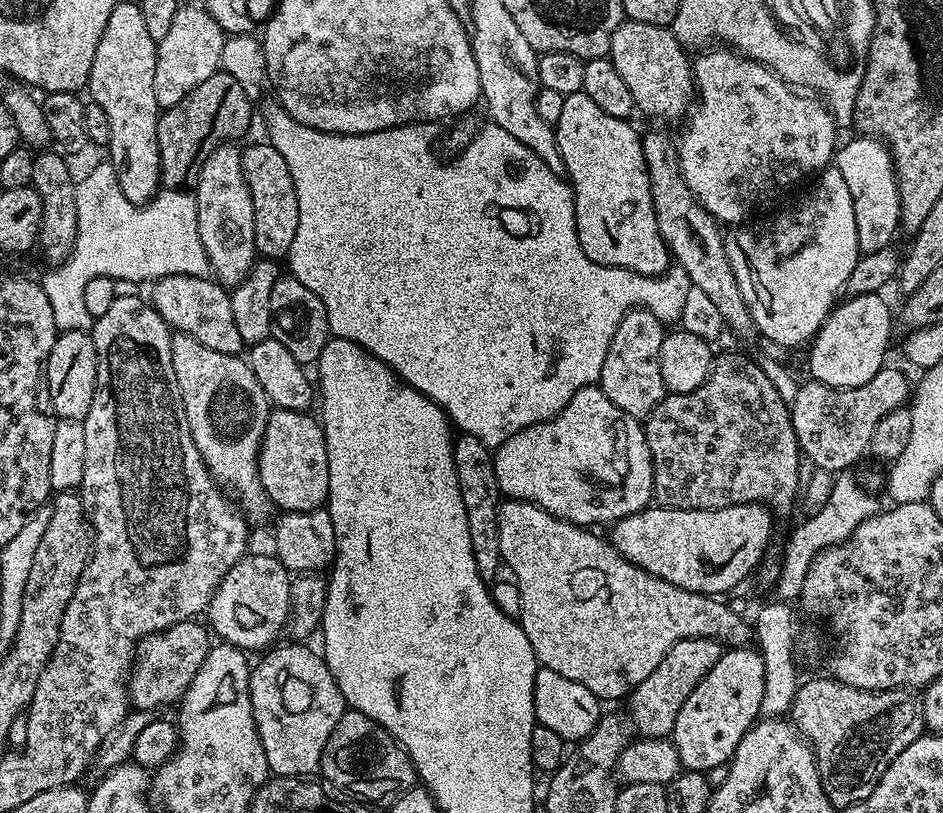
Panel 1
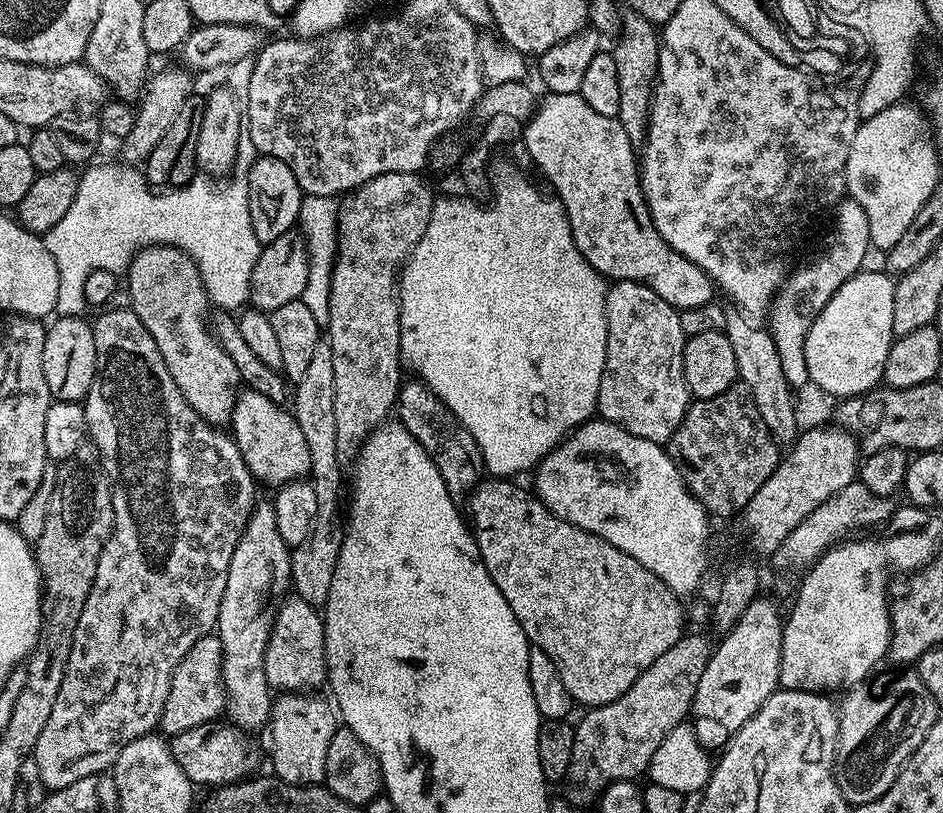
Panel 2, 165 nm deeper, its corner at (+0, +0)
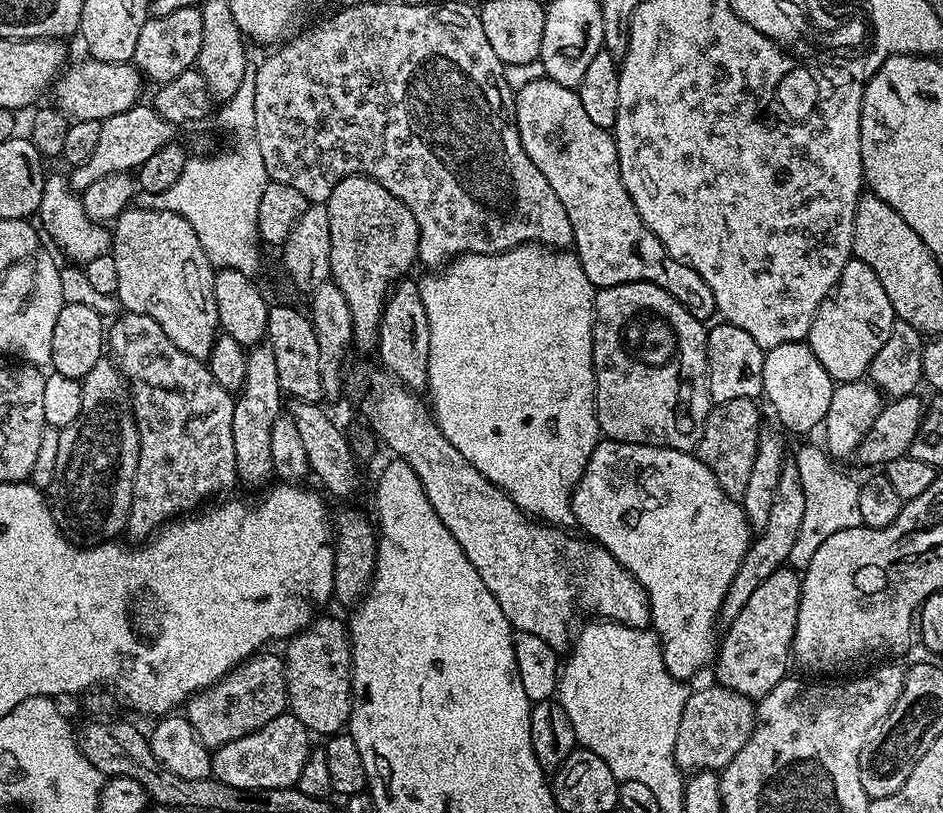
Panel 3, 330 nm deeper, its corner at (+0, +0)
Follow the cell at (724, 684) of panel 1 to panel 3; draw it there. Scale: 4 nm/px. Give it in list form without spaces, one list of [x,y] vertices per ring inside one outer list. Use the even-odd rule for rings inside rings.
[[[785,566],[774,570],[754,594],[742,606],[742,614],[727,625],[724,641],[719,641],[715,657],[716,680],[719,687],[735,692],[741,698],[765,696],[778,682],[789,675],[790,649],[796,633],[800,609],[800,586],[802,580],[797,569]]]

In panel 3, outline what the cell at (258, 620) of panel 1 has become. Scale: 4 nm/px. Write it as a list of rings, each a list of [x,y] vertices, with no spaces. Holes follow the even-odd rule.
[[[324,616],[313,619],[310,624],[303,630],[296,633],[287,641],[288,653],[283,653],[282,659],[284,661],[284,678],[286,682],[286,690],[288,691],[288,708],[291,715],[297,716],[308,729],[309,733],[316,734],[316,732],[324,732],[323,734],[336,734],[341,731],[347,725],[348,715],[352,712],[352,645],[350,643],[350,637],[346,631],[346,624],[343,619],[331,620],[330,617]]]

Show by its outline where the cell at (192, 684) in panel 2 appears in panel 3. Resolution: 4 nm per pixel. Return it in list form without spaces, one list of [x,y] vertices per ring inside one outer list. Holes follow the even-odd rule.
[[[253,654],[208,687],[192,693],[186,701],[186,718],[196,731],[197,740],[215,750],[226,742],[234,742],[246,734],[285,715],[288,708],[288,691],[284,678],[284,661],[277,656]]]

